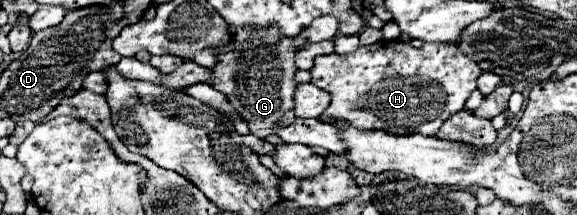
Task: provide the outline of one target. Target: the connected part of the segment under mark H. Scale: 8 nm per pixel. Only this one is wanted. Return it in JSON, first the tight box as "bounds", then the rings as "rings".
{"bounds":[310,40,482,136],"rings":[[[380,40],[380,42],[370,44],[370,46],[360,46],[356,52],[350,52],[350,54],[336,54],[334,52],[334,54],[328,54],[328,56],[318,56],[314,68],[310,70],[310,74],[312,74],[312,84],[322,88],[322,90],[326,90],[330,94],[330,106],[326,108],[326,112],[322,116],[318,116],[320,122],[332,124],[332,122],[340,120],[340,122],[346,122],[346,124],[350,124],[350,126],[354,126],[358,130],[386,130],[388,134],[426,134],[426,136],[434,136],[440,130],[444,120],[448,120],[452,114],[456,114],[456,112],[460,112],[464,108],[468,96],[476,90],[476,80],[482,74],[482,70],[480,70],[480,66],[474,60],[464,56],[458,50],[458,46],[454,46],[454,44],[442,46],[438,42],[432,42],[432,44],[422,44],[422,48],[414,48],[412,44],[406,44],[406,42]]]}

